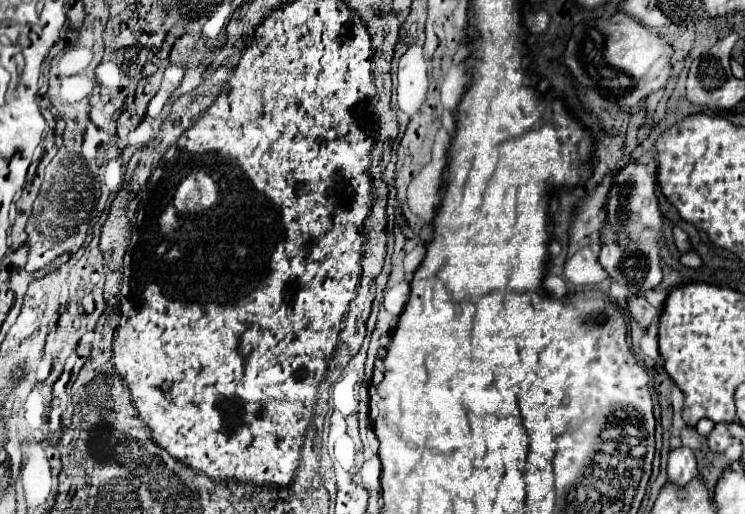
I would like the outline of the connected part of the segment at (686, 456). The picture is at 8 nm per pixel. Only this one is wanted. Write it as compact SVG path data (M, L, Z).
M676 447L668 453L668 477L676 485L686 485L690 479L698 475L696 471L696 459L690 447Z

